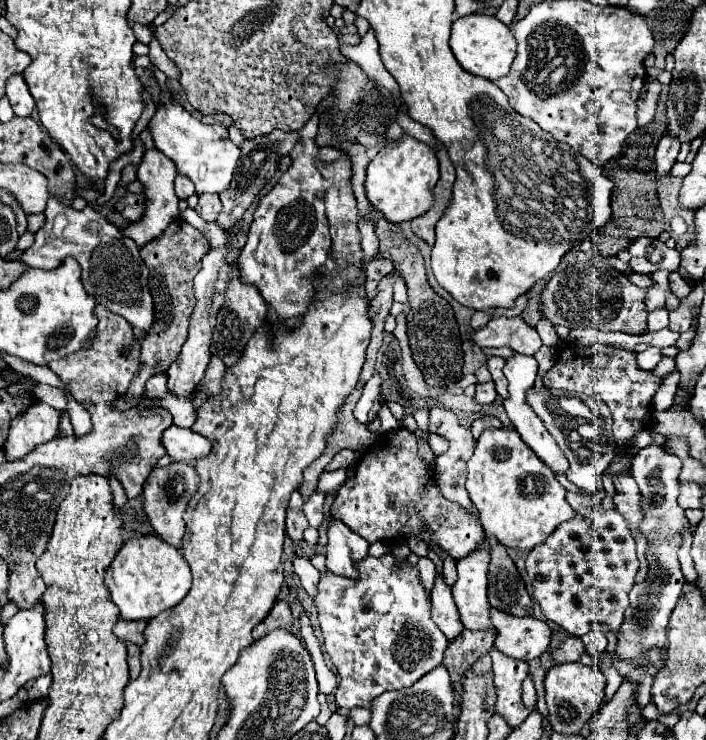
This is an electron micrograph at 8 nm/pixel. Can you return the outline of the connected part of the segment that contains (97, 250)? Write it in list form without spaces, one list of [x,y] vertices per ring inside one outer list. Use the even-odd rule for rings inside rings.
[[[50,195],[44,213],[46,223],[42,229],[38,229],[34,245],[22,253],[22,261],[28,267],[56,269],[66,257],[74,257],[82,267],[84,289],[94,297],[96,305],[102,305],[108,311],[124,317],[140,333],[148,333],[154,325],[154,299],[148,287],[150,271],[140,257],[140,247],[126,237],[120,227],[106,221],[92,207],[76,211],[72,205],[66,205],[62,199]],[[58,213],[68,217],[68,227],[62,231],[62,235],[54,233],[54,217]]]

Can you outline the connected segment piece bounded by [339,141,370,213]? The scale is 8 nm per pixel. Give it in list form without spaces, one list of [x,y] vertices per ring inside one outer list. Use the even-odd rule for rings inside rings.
[[[344,141],[339,143],[343,144],[351,156],[353,171],[351,184],[356,201],[358,201],[358,211],[360,213],[368,213],[368,197],[366,197],[366,191],[364,191],[363,186],[366,178],[366,169],[370,162],[366,149],[359,144]]]

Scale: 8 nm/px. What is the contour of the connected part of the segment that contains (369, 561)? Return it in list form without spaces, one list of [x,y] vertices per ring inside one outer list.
[[[386,553],[382,557],[368,555],[354,567],[358,571],[358,579],[348,579],[332,571],[322,571],[314,603],[318,609],[318,621],[324,637],[324,651],[328,653],[330,661],[338,671],[336,675],[340,677],[334,693],[336,703],[346,709],[352,707],[370,709],[374,697],[390,689],[410,687],[422,675],[442,665],[444,651],[450,645],[450,641],[432,621],[430,593],[422,585],[416,565],[412,565],[408,559],[398,563],[392,553]]]

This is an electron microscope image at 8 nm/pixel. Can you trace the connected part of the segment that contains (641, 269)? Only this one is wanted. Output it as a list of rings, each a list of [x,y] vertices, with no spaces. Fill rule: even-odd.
[[[638,237],[630,245],[630,267],[636,273],[648,275],[658,269],[676,271],[680,265],[680,253],[676,249],[668,249],[658,238]]]

